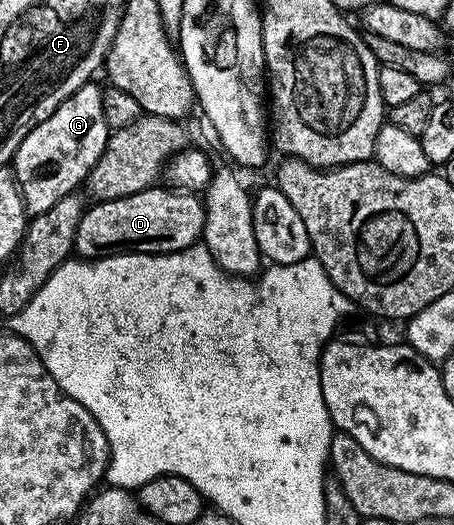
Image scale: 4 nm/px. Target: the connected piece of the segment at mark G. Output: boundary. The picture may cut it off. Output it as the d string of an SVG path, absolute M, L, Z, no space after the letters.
M95 82L81 85L68 100L61 102L61 106L52 108L51 115L24 138L18 159L43 160L43 208L53 206L72 191L71 183L79 172L75 160L94 162L105 150L109 129L103 113L103 93L104 89L98 88Z

